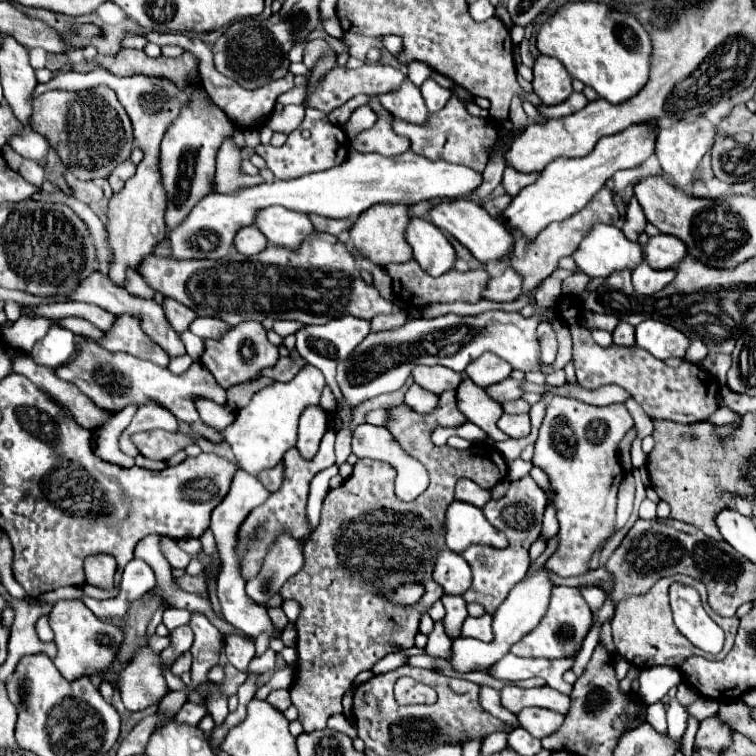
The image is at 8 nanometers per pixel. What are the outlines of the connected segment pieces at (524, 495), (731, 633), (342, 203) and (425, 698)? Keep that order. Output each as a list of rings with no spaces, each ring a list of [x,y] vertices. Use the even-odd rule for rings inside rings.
[[[523,477],[519,481],[511,481],[511,487],[503,499],[499,499],[499,501],[491,499],[483,507],[483,515],[489,519],[489,523],[495,529],[503,529],[503,533],[509,539],[509,545],[505,549],[469,547],[465,553],[461,553],[473,571],[473,583],[471,583],[469,591],[463,595],[463,599],[467,603],[483,605],[485,613],[489,613],[489,615],[493,615],[497,611],[501,601],[507,597],[509,587],[513,587],[521,579],[521,575],[527,573],[527,567],[531,565],[529,547],[539,537],[545,505],[547,505],[547,497],[539,489],[539,485],[531,477]]]
[[[673,575],[673,577],[665,577],[661,581],[657,581],[653,585],[653,589],[647,593],[647,595],[633,595],[633,597],[627,597],[625,601],[621,601],[615,609],[615,617],[611,621],[611,627],[613,627],[613,643],[615,643],[615,651],[617,655],[625,657],[631,665],[635,667],[653,667],[653,665],[671,665],[671,667],[681,667],[681,663],[691,657],[691,655],[703,655],[701,649],[693,647],[689,643],[689,639],[685,639],[685,635],[681,635],[673,623],[673,613],[671,613],[671,607],[669,607],[669,585],[671,583],[685,583],[685,585],[691,585],[699,591],[701,595],[701,601],[703,601],[703,607],[705,611],[709,613],[711,619],[715,619],[715,623],[725,631],[725,645],[723,645],[723,651],[717,653],[715,659],[723,659],[727,655],[727,651],[733,647],[733,641],[735,641],[735,633],[737,633],[737,627],[739,627],[739,619],[737,617],[719,617],[707,603],[707,591],[705,591],[705,585],[693,577],[687,577],[687,575]]]
[[[349,151],[345,163],[327,171],[309,173],[291,181],[273,181],[247,187],[235,195],[205,195],[187,219],[171,233],[173,259],[221,259],[233,251],[233,239],[241,227],[253,225],[257,211],[281,205],[299,213],[315,213],[329,219],[357,219],[375,203],[419,203],[433,197],[459,197],[471,193],[481,183],[481,173],[445,161],[429,161],[413,151],[397,157],[363,155]]]
[[[409,681],[407,689],[403,685],[403,689],[394,688],[394,694],[399,705],[411,705],[411,703],[435,703],[437,701],[436,691],[423,683],[417,681]]]

